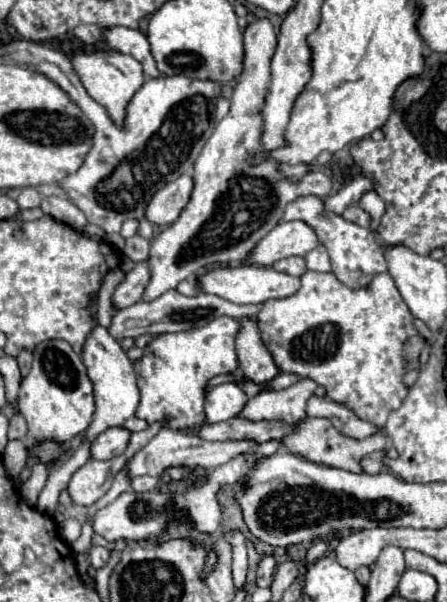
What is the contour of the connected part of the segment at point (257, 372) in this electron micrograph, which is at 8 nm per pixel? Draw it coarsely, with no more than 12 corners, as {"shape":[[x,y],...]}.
{"shape":[[242,319],[236,351],[244,377],[270,391],[280,369],[256,321]]}

